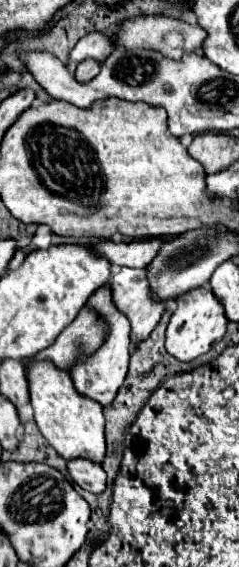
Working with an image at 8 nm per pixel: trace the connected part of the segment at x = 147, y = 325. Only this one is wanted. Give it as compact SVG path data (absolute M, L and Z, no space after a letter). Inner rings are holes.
M120 267L112 275L112 301L132 323L132 343L146 339L168 309L168 301L156 299L146 269Z

